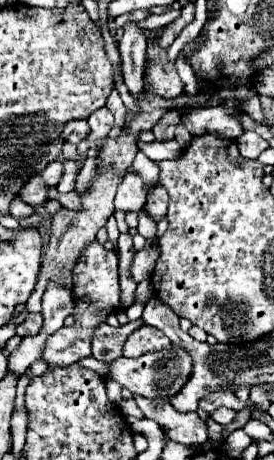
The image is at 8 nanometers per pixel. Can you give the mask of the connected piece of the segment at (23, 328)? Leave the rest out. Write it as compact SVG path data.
M29 313L28 318L24 320L24 324L20 324L20 326L18 326L16 334L20 334L22 338L24 338L24 336L34 336L34 334L40 334L42 326L43 326L43 317L41 313L38 314Z

